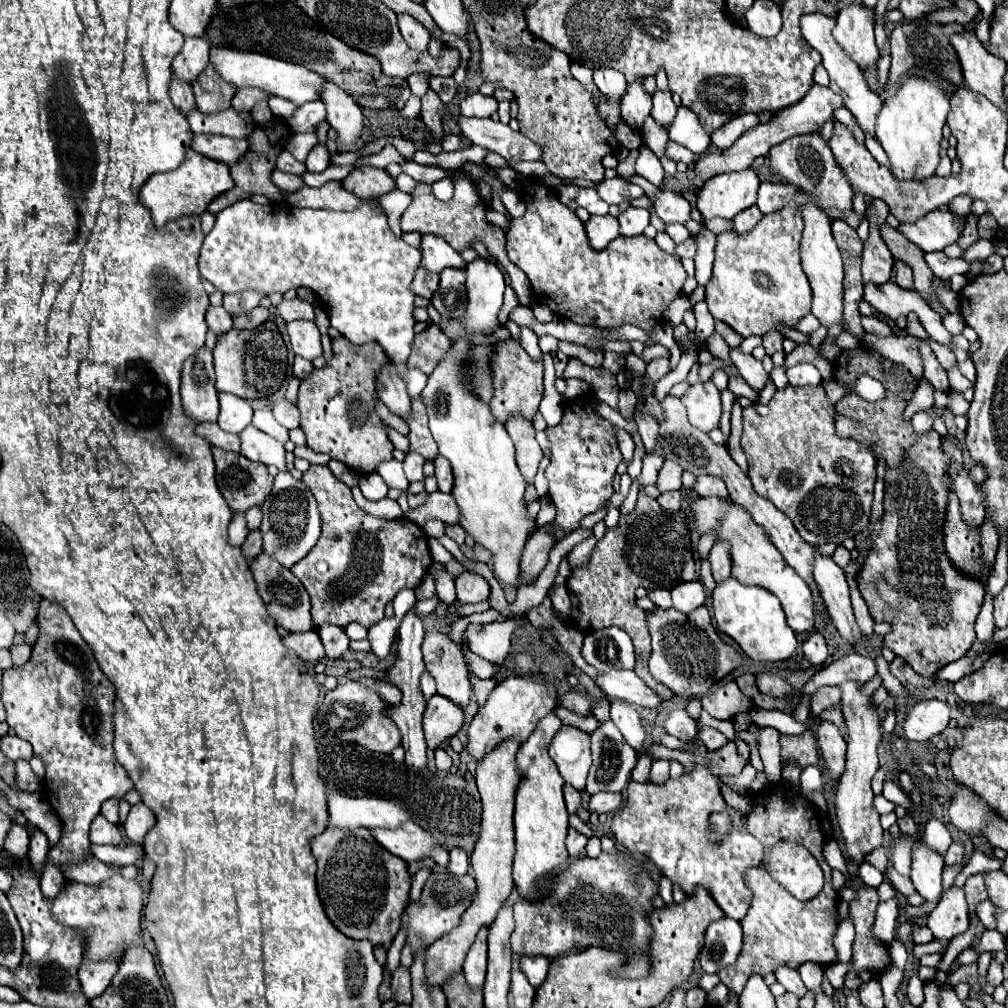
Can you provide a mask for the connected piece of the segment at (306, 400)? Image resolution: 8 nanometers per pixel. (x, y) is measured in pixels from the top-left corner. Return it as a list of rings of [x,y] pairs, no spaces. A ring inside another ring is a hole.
[[[337,336],[337,338],[333,338],[333,358],[331,358],[329,366],[321,368],[321,370],[313,370],[309,374],[309,378],[305,378],[299,386],[297,408],[301,414],[301,428],[305,432],[307,446],[315,452],[327,454],[333,460],[347,464],[357,474],[377,472],[377,466],[381,462],[393,458],[393,444],[387,438],[385,424],[375,414],[375,398],[377,398],[375,378],[377,378],[379,368],[385,366],[385,362],[387,362],[387,354],[377,342],[367,342],[363,346],[357,346],[343,336]]]

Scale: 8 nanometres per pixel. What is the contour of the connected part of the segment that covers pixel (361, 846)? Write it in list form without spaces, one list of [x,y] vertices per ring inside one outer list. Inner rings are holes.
[[[327,826],[323,834],[311,840],[311,850],[317,860],[317,890],[319,898],[325,906],[325,912],[333,926],[341,930],[349,938],[365,938],[373,946],[389,946],[395,938],[401,922],[401,912],[409,900],[411,878],[407,874],[407,862],[389,854],[367,828],[357,830],[337,830],[335,826]]]

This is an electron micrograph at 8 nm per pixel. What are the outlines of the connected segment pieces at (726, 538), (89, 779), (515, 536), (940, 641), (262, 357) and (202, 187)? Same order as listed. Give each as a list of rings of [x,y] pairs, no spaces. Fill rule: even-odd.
[[[709,496],[709,498],[697,498],[689,504],[691,512],[693,512],[693,520],[695,520],[695,530],[699,534],[707,534],[707,532],[717,532],[715,542],[729,542],[731,546],[731,576],[735,580],[739,580],[741,584],[755,584],[761,586],[765,590],[769,590],[771,594],[775,594],[785,610],[787,616],[787,624],[795,630],[795,632],[811,632],[815,626],[815,602],[811,596],[809,586],[805,584],[805,580],[781,558],[781,552],[773,546],[773,542],[769,542],[769,538],[765,538],[765,530],[761,530],[761,526],[757,526],[753,522],[753,518],[749,518],[747,510],[741,510],[741,506],[737,506],[735,502],[727,500],[727,498],[717,498],[717,496]]]
[[[41,600],[39,614],[39,636],[33,646],[31,658],[19,670],[11,668],[3,672],[3,694],[1,702],[7,710],[7,724],[17,732],[19,738],[31,742],[33,752],[43,758],[45,764],[45,796],[61,820],[61,838],[49,848],[45,864],[55,864],[61,872],[69,864],[79,864],[91,854],[89,826],[99,814],[99,808],[109,798],[123,798],[133,788],[133,780],[115,762],[113,756],[113,700],[115,688],[109,684],[105,674],[99,670],[91,648],[85,644],[69,614],[53,602]]]
[[[459,338],[453,348],[439,362],[429,376],[423,390],[423,400],[429,414],[429,428],[443,454],[453,468],[453,490],[461,520],[459,526],[485,550],[491,552],[495,576],[511,586],[533,584],[525,580],[521,572],[521,550],[529,534],[537,528],[537,522],[529,516],[525,506],[525,480],[515,464],[513,442],[501,422],[497,422],[481,400],[471,392],[465,382],[463,362],[469,350],[469,338]]]
[[[863,346],[853,348],[853,350],[841,350],[837,362],[833,362],[833,380],[837,384],[851,388],[861,374],[867,374],[867,376],[879,380],[881,384],[885,384],[885,390],[887,390],[885,398],[877,400],[877,402],[867,402],[851,390],[835,404],[837,434],[851,436],[855,442],[861,442],[861,444],[869,444],[873,454],[877,458],[885,460],[885,468],[887,468],[885,478],[883,478],[885,480],[885,502],[883,502],[885,512],[883,512],[883,520],[881,520],[881,532],[871,538],[871,546],[865,554],[863,568],[857,574],[857,584],[859,584],[863,600],[869,606],[869,614],[873,616],[873,620],[887,622],[893,628],[885,636],[885,646],[889,650],[893,650],[897,656],[905,658],[915,672],[919,672],[921,676],[933,678],[933,674],[941,666],[963,658],[967,654],[967,650],[971,648],[971,644],[975,642],[975,620],[981,610],[985,592],[983,592],[981,582],[973,582],[973,578],[961,574],[949,562],[949,556],[945,554],[941,526],[943,526],[945,514],[947,514],[947,500],[949,500],[947,498],[947,494],[949,494],[947,480],[949,480],[951,460],[941,450],[941,436],[935,430],[917,434],[911,426],[911,420],[903,418],[903,410],[905,410],[907,402],[901,398],[901,392],[905,392],[905,390],[913,392],[915,378],[903,366],[895,366],[895,368],[887,370],[887,368],[883,368],[881,362],[883,362],[883,356],[877,350],[863,348]],[[877,574],[885,574],[885,582],[889,582],[889,586],[893,586],[893,590],[897,590],[901,594],[901,610],[889,610],[889,606],[885,606],[885,602],[881,602],[881,598],[877,598],[877,590],[873,590],[873,586],[869,586],[869,582],[873,582],[873,578],[877,578]]]
[[[267,320],[255,330],[229,330],[221,338],[217,338],[213,358],[217,374],[215,388],[219,392],[229,392],[245,400],[255,400],[275,394],[285,382],[287,348],[273,320]]]
[[[193,148],[187,150],[187,156],[183,164],[171,172],[159,172],[153,174],[139,192],[139,202],[151,210],[155,218],[161,218],[163,222],[175,220],[177,216],[199,216],[207,210],[209,202],[217,198],[219,194],[233,188],[233,178],[229,174],[229,166],[225,162],[213,162],[211,158],[205,158],[203,154],[197,154]]]

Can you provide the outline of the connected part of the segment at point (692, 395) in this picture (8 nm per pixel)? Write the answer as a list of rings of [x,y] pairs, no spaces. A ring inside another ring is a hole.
[[[711,380],[693,384],[687,394],[681,396],[681,402],[687,408],[687,418],[691,426],[697,426],[703,432],[711,432],[719,426],[721,398],[719,390]]]

